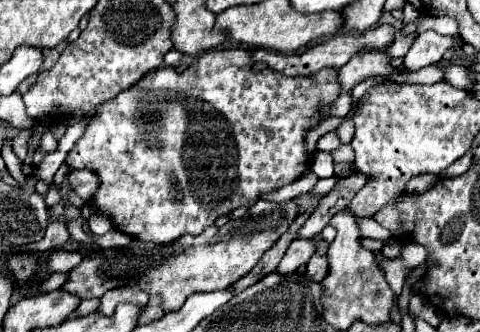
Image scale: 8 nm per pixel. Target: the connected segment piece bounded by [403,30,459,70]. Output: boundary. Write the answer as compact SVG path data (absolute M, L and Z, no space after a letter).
M427 30L423 34L419 34L413 42L413 46L409 48L409 52L405 54L405 62L403 66L409 70L421 70L425 66L437 64L445 50L451 48L453 44L457 44L457 38L449 38L449 36L441 36L433 30Z

